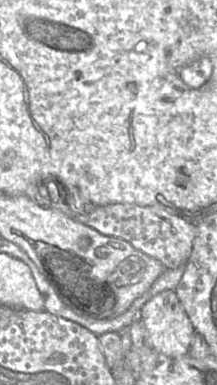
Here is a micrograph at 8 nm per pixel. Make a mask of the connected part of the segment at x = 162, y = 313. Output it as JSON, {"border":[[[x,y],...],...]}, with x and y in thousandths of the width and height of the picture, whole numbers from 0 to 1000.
{"border":[[[756,753],[700,771],[631,826],[677,857],[691,899],[737,922],[866,919],[899,857],[806,753]]]}

